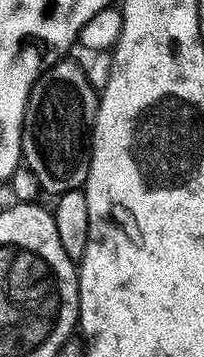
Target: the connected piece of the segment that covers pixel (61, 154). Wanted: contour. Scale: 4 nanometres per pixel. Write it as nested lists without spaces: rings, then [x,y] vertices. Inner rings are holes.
[[[63,58],[53,64],[34,84],[28,98],[22,127],[22,160],[25,167],[35,175],[43,193],[61,194],[81,189],[88,178],[90,169],[90,133],[94,130],[94,119],[98,113],[99,93],[90,85],[86,72],[71,58]]]

